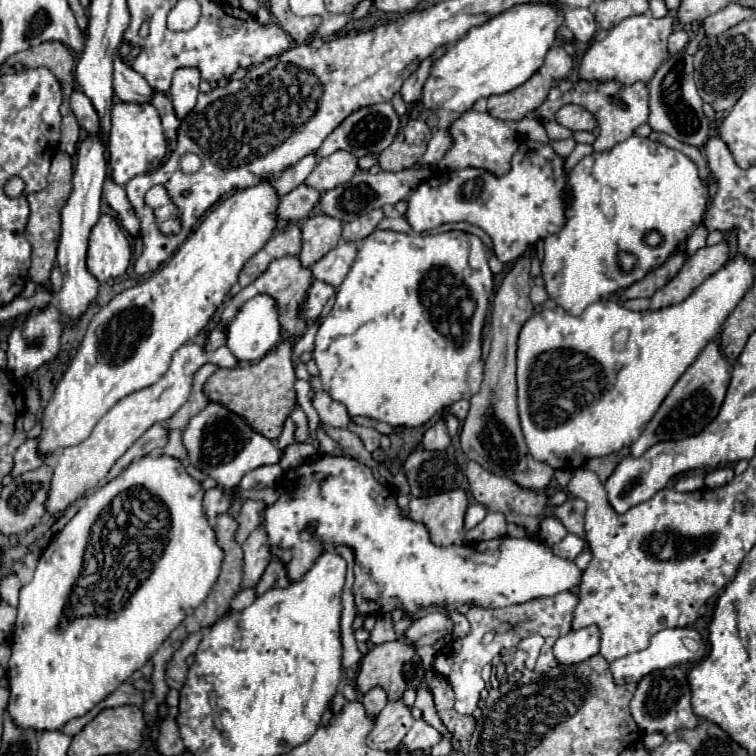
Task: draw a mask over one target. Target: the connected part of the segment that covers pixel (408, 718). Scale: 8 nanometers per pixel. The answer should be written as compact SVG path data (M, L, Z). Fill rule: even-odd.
M391 701L385 709L375 717L375 725L367 735L367 745L379 751L395 749L407 731L413 725L413 715L403 701Z

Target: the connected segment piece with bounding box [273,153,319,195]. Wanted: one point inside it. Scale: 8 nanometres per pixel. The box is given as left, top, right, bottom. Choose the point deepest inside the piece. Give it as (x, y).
(295, 175)

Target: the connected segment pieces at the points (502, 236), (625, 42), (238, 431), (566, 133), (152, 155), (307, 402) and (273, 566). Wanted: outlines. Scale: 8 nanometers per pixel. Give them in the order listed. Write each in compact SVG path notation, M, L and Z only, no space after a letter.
M523 139L519 143L517 153L513 155L511 171L503 177L495 177L483 169L463 169L463 171L455 171L455 173L445 173L443 177L439 175L439 179L431 177L427 181L421 181L407 197L405 219L417 233L435 229L441 223L469 221L469 223L481 227L493 239L493 251L499 257L499 261L509 263L509 261L517 259L537 239L545 239L561 229L561 225L565 221L563 209L567 205L567 201L563 199L565 179L567 179L567 175L563 173L563 159L557 157L549 145Z
M649 13L623 19L617 27L613 27L605 35L605 39L589 45L589 49L581 61L579 77L587 79L587 81L615 79L615 81L623 81L623 85L633 85L635 81L645 81L645 83L651 81L651 77L659 69L659 65L669 59L667 39L673 33L673 23L675 23L673 15L655 19Z
M209 403L197 413L183 431L183 443L189 453L189 463L217 481L217 487L229 491L239 485L241 477L261 465L279 463L281 451L263 435L255 433L241 417L227 411L223 405Z
M547 121L547 125L545 125L545 131L547 131L547 135L549 135L549 139L567 139L567 137L571 137L573 135L573 131L569 131L569 129L563 129L557 121Z
M117 103L111 109L111 131L109 131L109 169L115 183L125 185L139 173L153 171L161 165L167 153L167 139L161 127L161 117L151 103Z
M297 379L295 381L295 391L297 391L297 401L301 405L301 409L305 411L307 419L309 419L309 437L311 439L316 439L317 425L319 425L319 417L311 405L311 385L309 381L303 381L303 379Z
M273 559L273 561L269 563L269 567L265 569L265 573L263 573L259 585L255 587L255 595L261 597L263 593L267 593L267 591L273 589L273 587L287 587L287 585L289 585L289 583L287 583L287 577L285 577L283 563L281 563L279 559Z

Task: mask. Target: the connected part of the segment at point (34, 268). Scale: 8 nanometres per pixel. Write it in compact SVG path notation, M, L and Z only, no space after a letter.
M57 153L51 161L51 171L49 171L49 185L47 189L29 195L29 207L31 207L31 215L29 215L29 223L27 223L27 231L25 237L33 247L33 255L31 255L31 267L29 267L29 279L37 285L47 285L49 283L49 275L51 269L55 265L55 255L57 255L57 243L59 243L59 233L61 233L61 209L65 207L69 195L71 195L71 179L73 179L73 159L67 157L67 153Z

